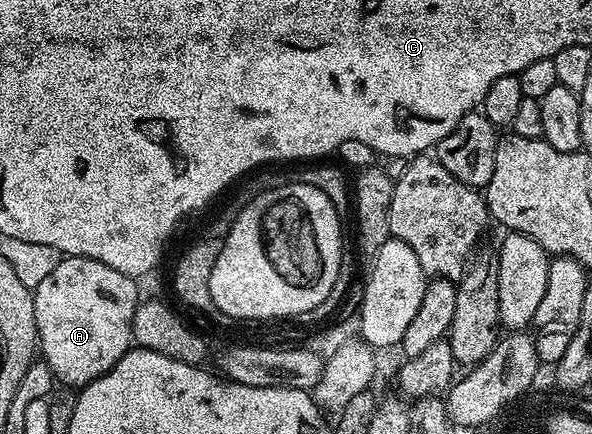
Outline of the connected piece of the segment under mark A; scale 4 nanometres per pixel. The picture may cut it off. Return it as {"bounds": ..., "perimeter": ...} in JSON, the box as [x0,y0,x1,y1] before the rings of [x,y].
{"bounds":[34,256,138,387],"perimeter":[[[65,256],[50,271],[47,279],[42,279],[34,290],[34,315],[36,316],[36,336],[38,353],[50,367],[53,378],[64,387],[83,387],[98,379],[118,363],[127,353],[132,340],[132,320],[138,304],[137,282],[125,270],[114,271],[106,263],[98,263],[89,257]]]}

